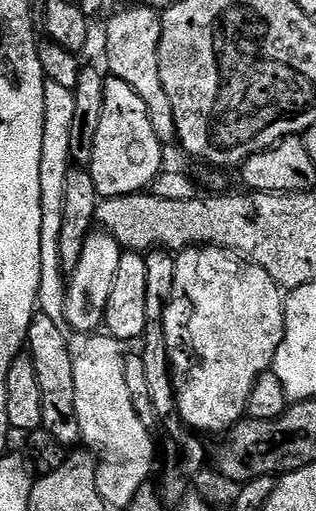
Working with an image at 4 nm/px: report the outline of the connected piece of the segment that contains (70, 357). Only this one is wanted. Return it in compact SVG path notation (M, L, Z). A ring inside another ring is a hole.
M41 311L35 312L26 336L28 352L34 361L36 375L42 392L41 428L55 437L64 447L79 444L81 429L73 406L73 363L75 354L66 342L67 330L59 322L48 319Z

